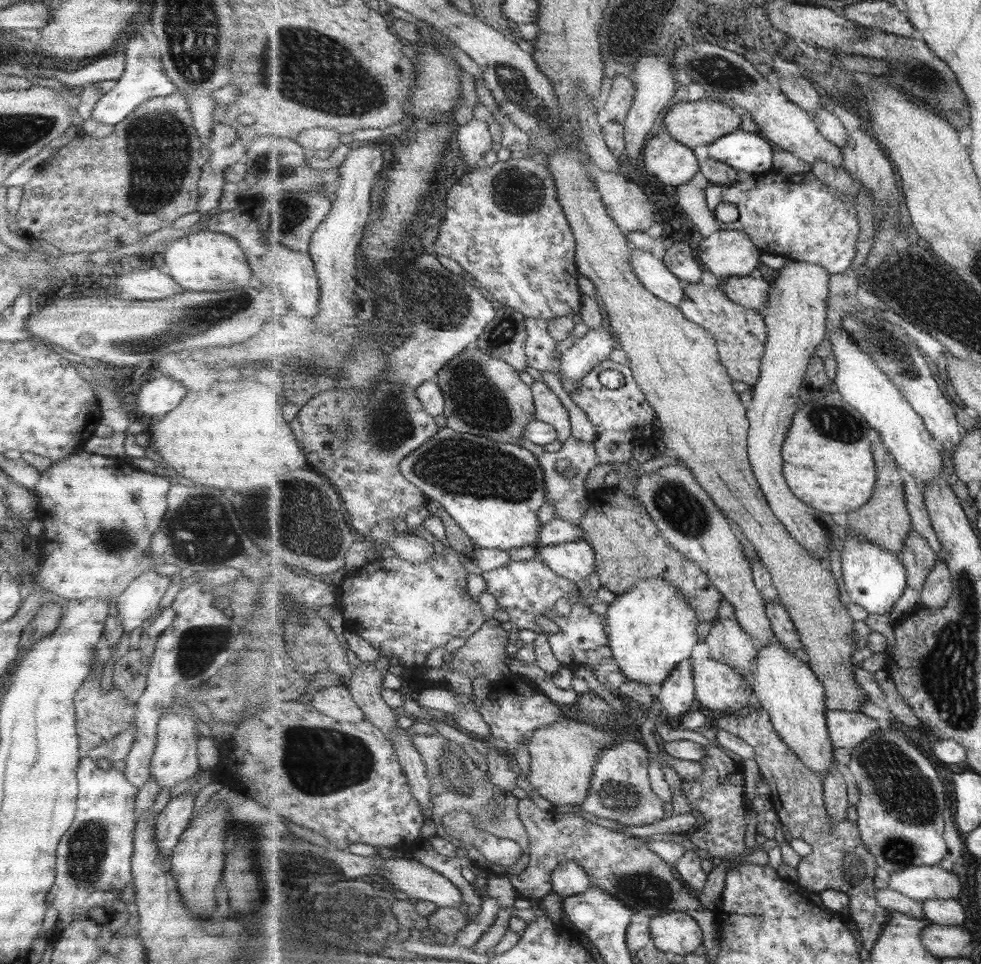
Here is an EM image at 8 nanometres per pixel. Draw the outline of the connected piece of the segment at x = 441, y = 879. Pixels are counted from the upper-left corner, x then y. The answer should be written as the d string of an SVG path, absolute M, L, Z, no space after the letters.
M376 854L373 857L384 864L384 871L379 875L394 888L407 894L409 899L434 902L439 907L449 908L458 908L455 906L463 902L461 890L433 868L400 856L385 859Z

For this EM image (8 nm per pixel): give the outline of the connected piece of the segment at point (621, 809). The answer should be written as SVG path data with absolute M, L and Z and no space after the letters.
M637 737L621 740L603 750L595 765L590 795L581 805L582 809L601 818L615 820L625 827L655 824L673 815L671 800L664 802L651 788L647 776L647 755L647 748Z

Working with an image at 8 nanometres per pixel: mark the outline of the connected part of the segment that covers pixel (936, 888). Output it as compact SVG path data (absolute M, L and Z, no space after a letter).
M910 866L891 872L889 888L917 901L961 898L963 884L957 874L937 866Z

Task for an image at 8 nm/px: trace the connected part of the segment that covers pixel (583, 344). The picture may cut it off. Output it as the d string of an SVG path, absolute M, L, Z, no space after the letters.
M589 330L581 339L564 351L560 358L562 378L581 380L595 366L609 358L611 350L618 347L619 342L611 330Z

